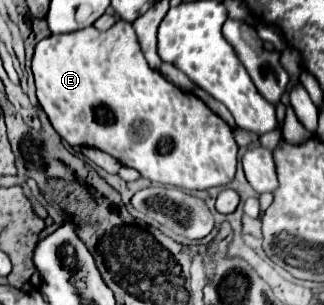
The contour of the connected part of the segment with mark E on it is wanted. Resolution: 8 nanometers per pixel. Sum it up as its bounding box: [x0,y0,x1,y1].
[32,20,238,190]

